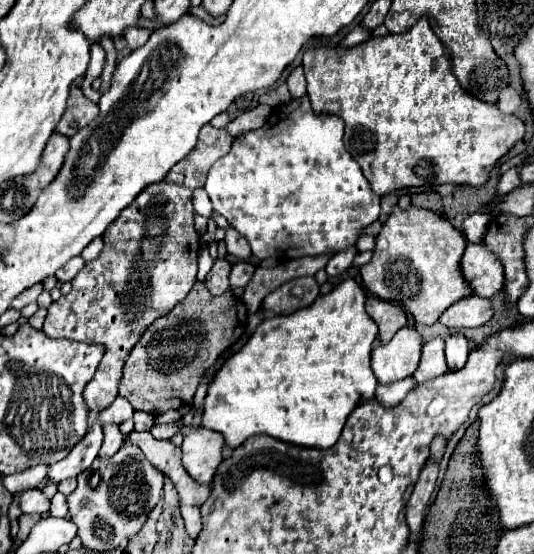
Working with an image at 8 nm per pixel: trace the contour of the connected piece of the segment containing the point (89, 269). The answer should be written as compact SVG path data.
M206 124L200 130L200 138L196 144L196 150L184 158L184 162L178 162L172 166L172 174L164 178L164 182L156 182L156 186L148 186L112 226L102 234L104 236L104 250L98 258L86 262L86 266L78 272L78 276L72 280L72 292L66 296L60 296L56 302L50 304L48 316L44 320L44 334L50 338L74 338L84 340L92 344L102 344L106 348L106 354L100 362L100 368L96 370L94 378L84 388L84 402L88 410L100 412L104 410L116 396L118 396L118 380L122 376L122 366L132 350L132 346L140 340L142 332L160 316L168 314L174 304L184 300L184 296L190 292L192 284L196 282L198 272L198 244L200 238L194 230L194 210L192 210L192 192L202 188L206 182L206 174L212 168L212 164L222 158L232 144L232 136L226 134L226 130L216 130L210 124Z

